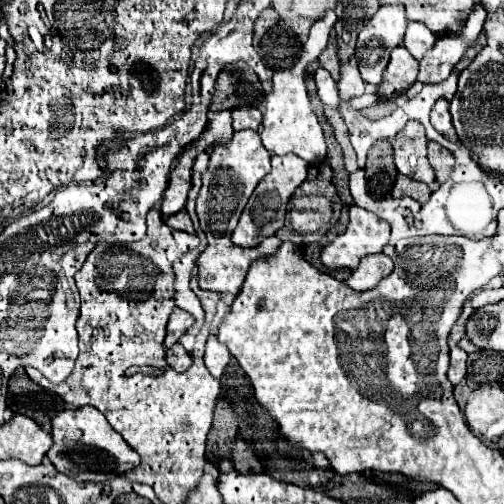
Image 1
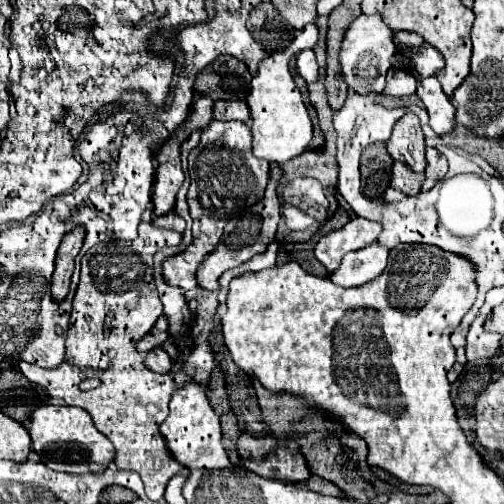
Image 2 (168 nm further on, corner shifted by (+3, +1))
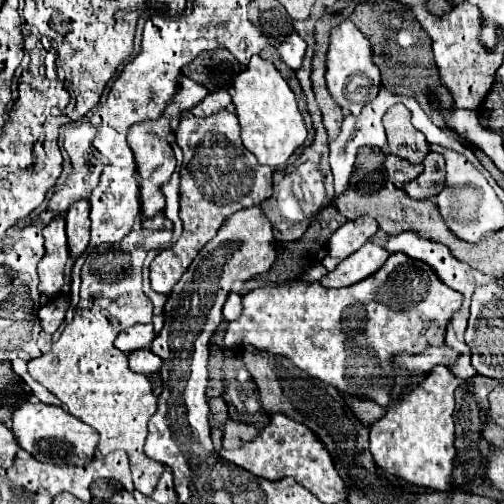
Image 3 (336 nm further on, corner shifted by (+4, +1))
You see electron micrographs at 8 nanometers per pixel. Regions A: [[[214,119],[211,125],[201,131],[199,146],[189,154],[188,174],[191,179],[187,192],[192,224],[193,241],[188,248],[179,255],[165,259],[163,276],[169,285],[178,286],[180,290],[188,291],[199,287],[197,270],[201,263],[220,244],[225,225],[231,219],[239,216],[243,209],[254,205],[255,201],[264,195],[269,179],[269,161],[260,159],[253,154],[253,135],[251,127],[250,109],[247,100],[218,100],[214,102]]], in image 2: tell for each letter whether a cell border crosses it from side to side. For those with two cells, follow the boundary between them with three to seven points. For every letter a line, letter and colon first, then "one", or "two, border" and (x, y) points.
A: two, border (215, 120), (234, 119), (248, 124)

